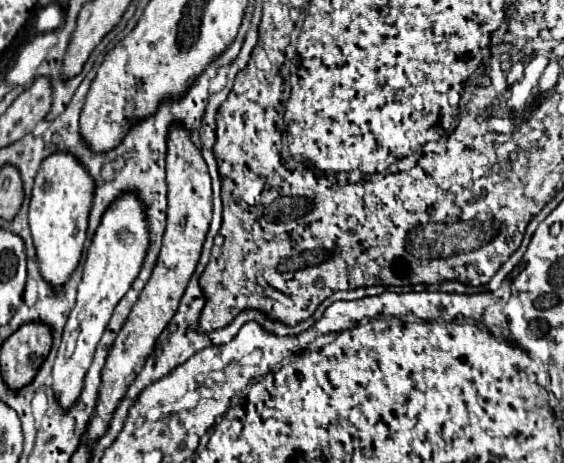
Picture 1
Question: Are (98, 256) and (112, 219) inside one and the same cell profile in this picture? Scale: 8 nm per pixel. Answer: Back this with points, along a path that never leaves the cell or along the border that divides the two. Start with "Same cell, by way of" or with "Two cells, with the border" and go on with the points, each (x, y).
Same cell, by way of (100, 238)

